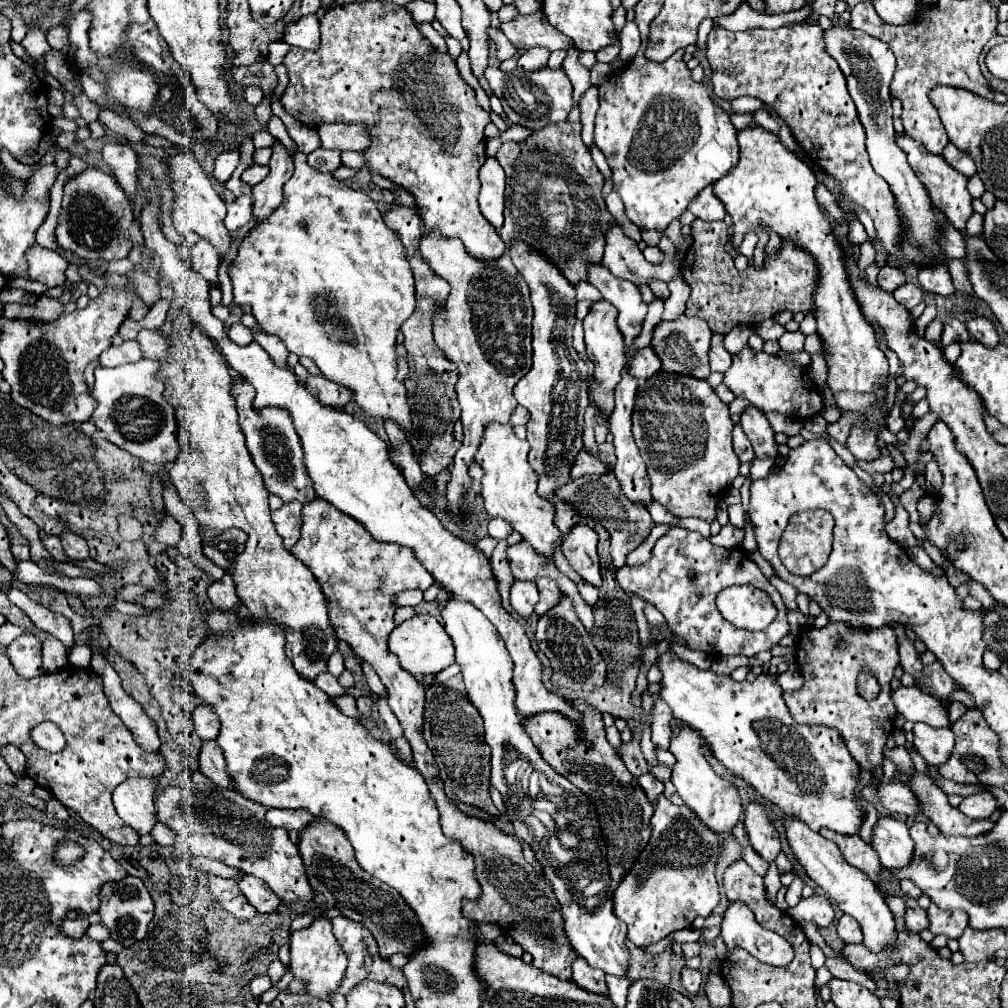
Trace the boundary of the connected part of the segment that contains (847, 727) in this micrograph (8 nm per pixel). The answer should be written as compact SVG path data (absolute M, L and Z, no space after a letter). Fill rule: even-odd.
M828 622L824 628L804 628L800 634L800 640L802 638L806 638L808 642L798 644L796 660L798 660L800 672L804 676L804 686L800 690L784 694L784 700L792 712L792 718L798 724L828 726L828 728L840 730L852 758L860 764L860 768L870 770L870 772L880 768L882 760L884 760L882 750L884 750L886 738L890 736L890 732L894 728L894 716L896 716L896 708L890 700L890 680L894 678L894 668L898 666L898 642L896 642L896 634L894 634L892 626L860 630L860 628L848 628L848 624L830 624ZM858 670L870 670L880 684L880 694L872 702L862 700L862 696L858 694L858 688L856 688Z

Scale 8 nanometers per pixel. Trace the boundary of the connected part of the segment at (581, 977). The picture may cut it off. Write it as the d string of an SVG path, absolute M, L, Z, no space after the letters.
M578 954L572 962L572 980L584 990L590 990L596 994L608 994L604 972L600 972L600 968L592 968L590 964L584 964L582 956Z

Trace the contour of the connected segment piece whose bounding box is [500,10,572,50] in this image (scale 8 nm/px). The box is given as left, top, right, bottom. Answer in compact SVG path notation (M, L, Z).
M540 10L530 16L516 16L514 20L500 24L500 30L516 48L548 46L550 50L568 50L572 46L572 40L556 32Z

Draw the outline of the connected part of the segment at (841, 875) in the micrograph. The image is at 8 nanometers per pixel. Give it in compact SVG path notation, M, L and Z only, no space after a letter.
M788 818L786 822L786 838L792 846L792 852L800 866L806 868L808 876L830 896L832 902L838 904L838 908L844 914L850 914L858 920L862 932L864 932L864 946L872 952L892 950L896 942L896 928L894 928L894 916L882 898L882 894L876 890L876 884L858 868L850 866L842 856L840 850L832 840L826 840L822 834L812 832L804 822L798 818Z

